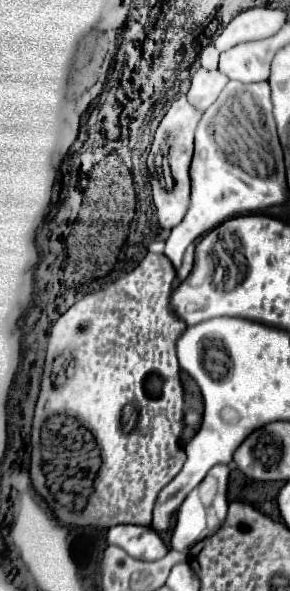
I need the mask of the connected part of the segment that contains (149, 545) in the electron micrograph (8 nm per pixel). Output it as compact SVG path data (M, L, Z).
M132 524L114 526L106 534L106 542L110 546L118 546L126 550L126 554L144 562L160 560L168 552L160 534L150 526L132 526Z

